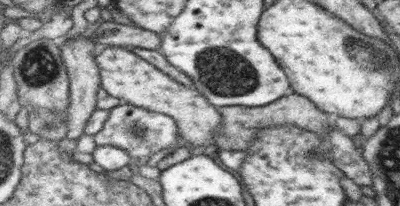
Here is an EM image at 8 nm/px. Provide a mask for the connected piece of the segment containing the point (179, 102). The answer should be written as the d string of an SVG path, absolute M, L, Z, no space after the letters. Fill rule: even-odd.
M107 46L99 55L95 55L94 61L99 69L100 88L106 91L107 95L122 99L125 104L141 106L143 109L172 117L179 127L180 137L190 149L217 143L217 132L221 132L223 124L221 113L199 90L181 85L152 63L145 62L143 58L131 53L131 50Z

